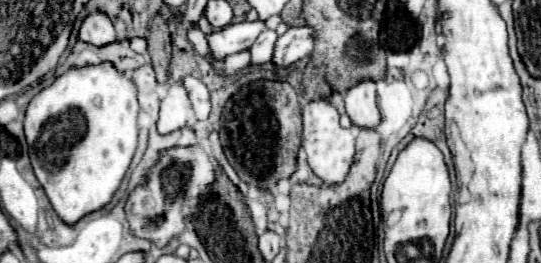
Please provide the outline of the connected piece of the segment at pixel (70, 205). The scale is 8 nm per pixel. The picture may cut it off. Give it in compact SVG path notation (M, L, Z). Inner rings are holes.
M109 63L69 69L31 99L25 115L31 165L63 223L75 225L81 217L103 209L113 199L137 147L137 113L139 105L133 81L125 73L117 73Z

